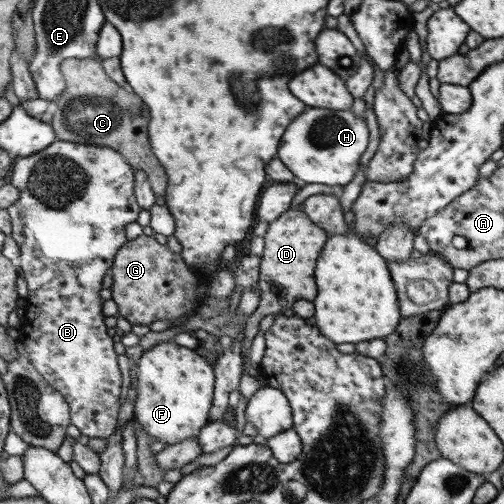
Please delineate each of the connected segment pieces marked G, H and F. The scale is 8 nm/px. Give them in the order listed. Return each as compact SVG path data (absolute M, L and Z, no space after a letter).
M142 233L138 238L126 241L115 254L111 273L111 298L118 305L118 316L132 325L150 325L156 320L172 319L180 324L182 318L190 316L202 304L196 289L203 276L184 262L181 253L173 253L153 236Z
M308 108L284 132L278 148L278 158L302 182L343 187L354 180L369 140L370 132L365 120L356 117L352 110Z
M174 340L160 342L142 354L137 372L137 397L133 410L134 419L141 429L164 444L179 444L187 438L198 436L209 420L209 410L213 403L215 374L212 365L197 354L197 349L180 346Z

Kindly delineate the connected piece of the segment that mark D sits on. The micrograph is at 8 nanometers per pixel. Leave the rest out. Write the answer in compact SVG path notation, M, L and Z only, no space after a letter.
M288 210L276 222L268 226L264 251L260 257L259 284L261 299L259 307L251 314L246 326L246 338L252 340L258 332L258 322L268 314L290 313L298 298L314 300L314 266L324 243L330 234L312 223L302 210Z

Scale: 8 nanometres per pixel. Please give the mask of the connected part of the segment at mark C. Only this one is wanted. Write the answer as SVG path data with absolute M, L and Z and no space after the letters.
M69 58L61 62L64 92L56 98L58 110L51 125L56 133L56 141L75 142L86 146L104 146L116 150L134 170L146 173L151 189L156 197L165 198L168 180L166 171L158 162L148 140L148 108L134 94L114 83L106 74L100 58Z

